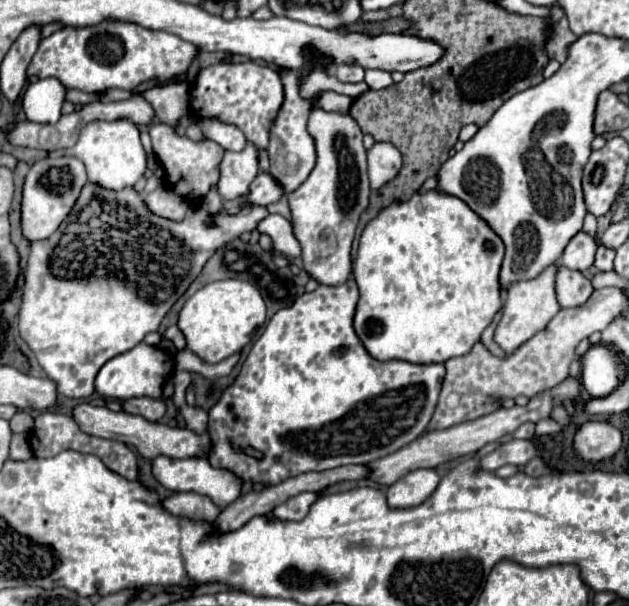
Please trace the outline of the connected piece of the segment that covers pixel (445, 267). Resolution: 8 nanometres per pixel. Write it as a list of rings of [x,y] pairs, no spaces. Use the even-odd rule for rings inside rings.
[[[429,190],[429,192],[415,192],[409,200],[405,202],[393,202],[391,206],[383,208],[373,220],[367,222],[363,228],[363,234],[359,238],[359,248],[357,248],[357,258],[353,262],[353,278],[359,286],[361,298],[357,304],[357,314],[355,314],[355,332],[361,338],[363,346],[367,352],[385,362],[385,360],[405,360],[413,364],[431,364],[431,362],[447,362],[449,358],[465,356],[471,352],[471,348],[479,342],[483,330],[493,322],[495,314],[501,310],[501,284],[499,284],[499,270],[503,262],[505,246],[503,240],[491,230],[491,226],[475,214],[461,198],[439,192],[439,190]]]

